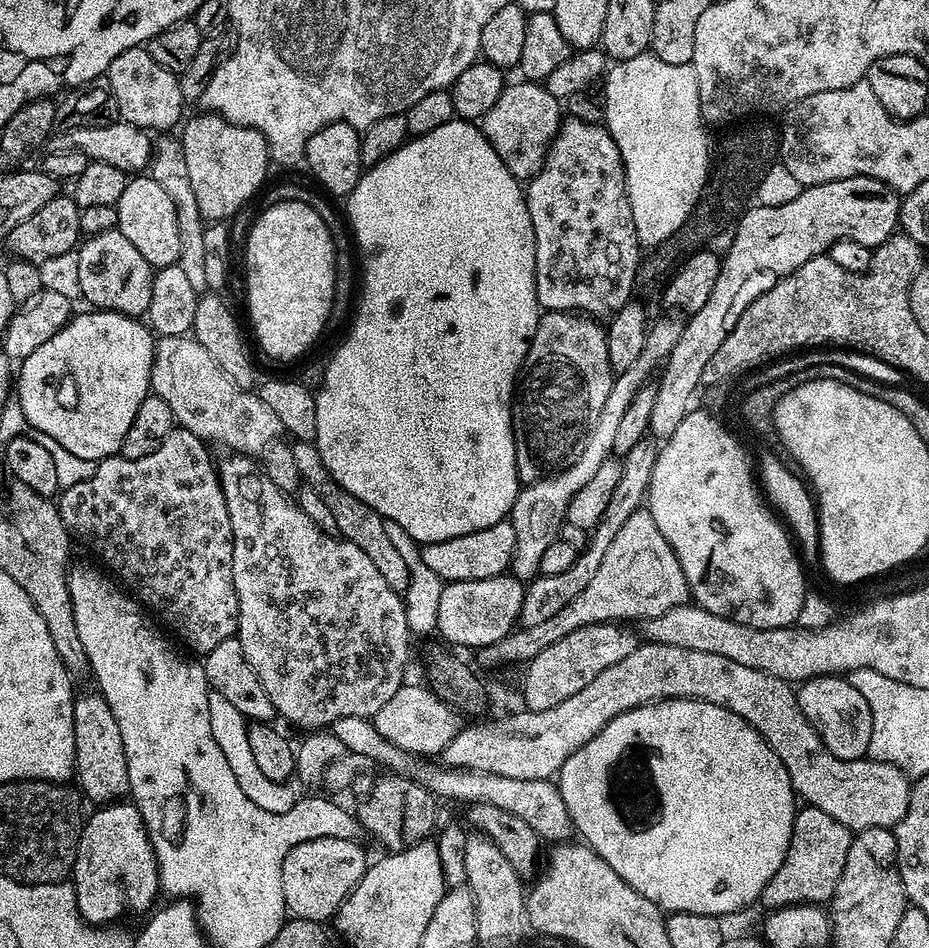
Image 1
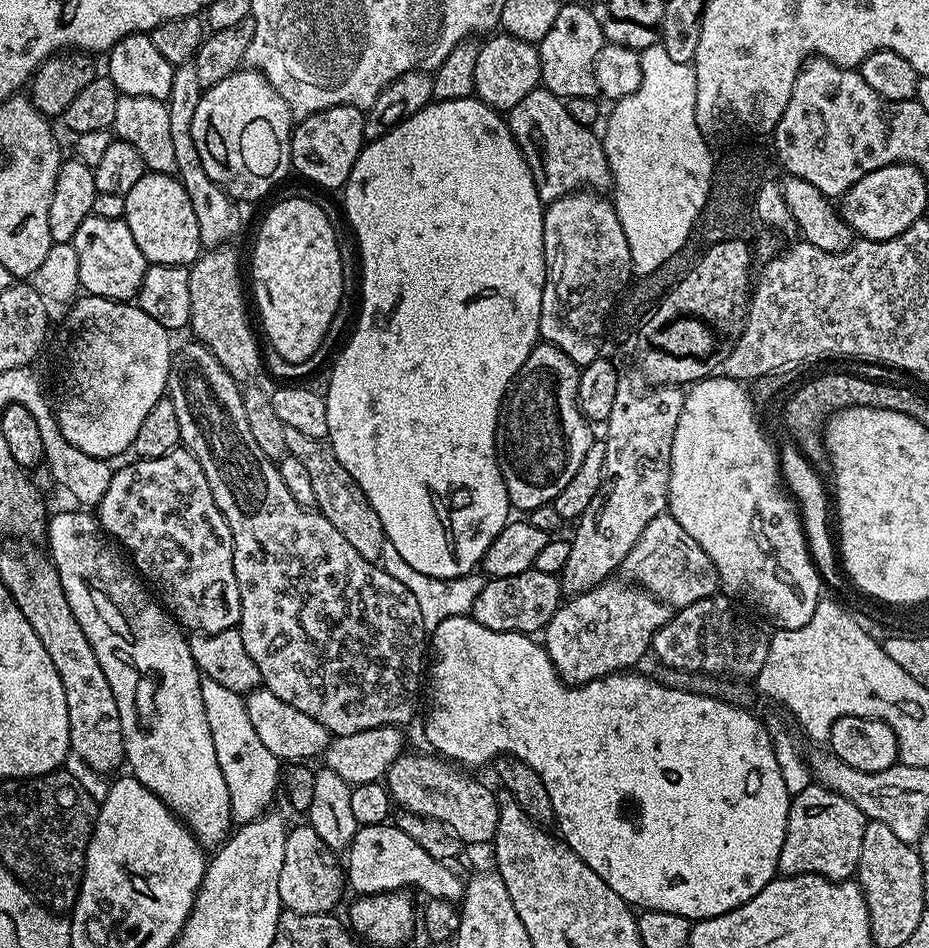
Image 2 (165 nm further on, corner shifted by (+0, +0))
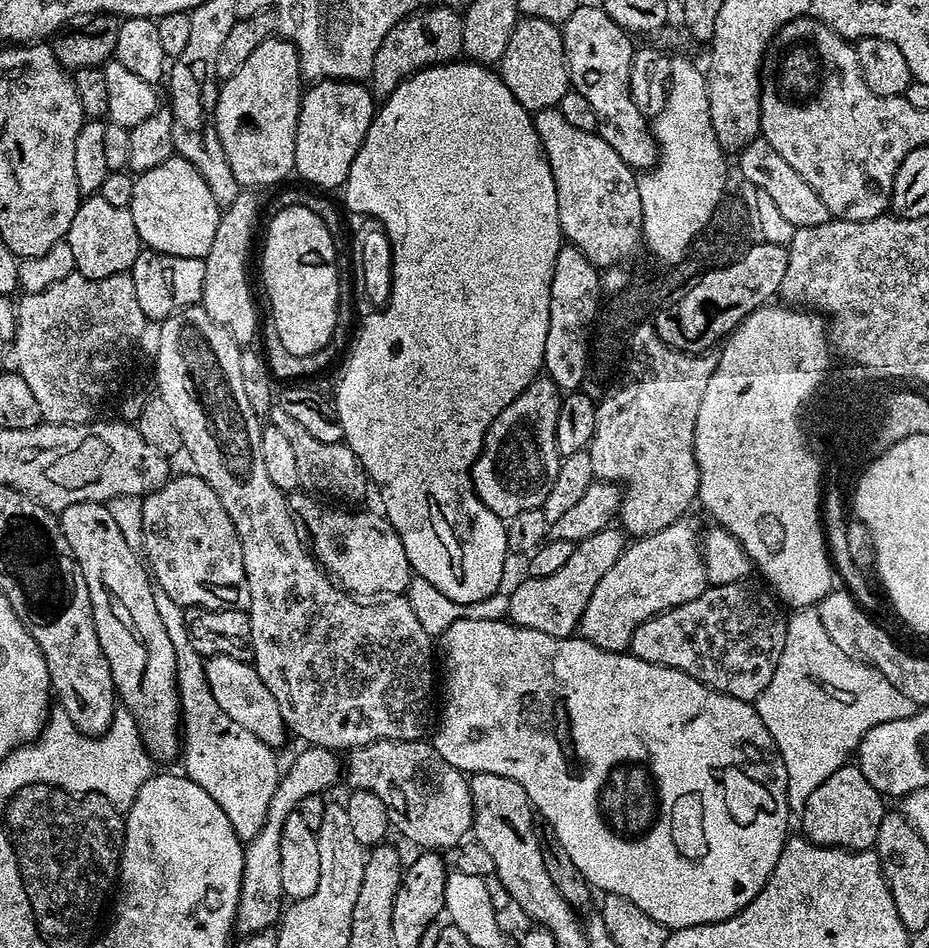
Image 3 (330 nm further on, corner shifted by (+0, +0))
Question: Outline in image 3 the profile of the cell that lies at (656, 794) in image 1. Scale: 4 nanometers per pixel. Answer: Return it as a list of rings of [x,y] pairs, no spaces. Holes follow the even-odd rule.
[[[460,619],[445,630],[442,642],[444,642],[444,709],[440,712],[440,725],[436,728],[436,737],[431,737],[430,740],[432,747],[438,750],[438,754],[442,754],[442,758],[446,758],[446,762],[450,762],[450,766],[454,766],[462,773],[489,772],[490,774],[498,774],[502,778],[514,778],[514,782],[518,782],[518,786],[522,786],[522,790],[526,790],[528,800],[538,813],[539,819],[550,822],[554,834],[558,834],[558,842],[562,842],[566,854],[570,854],[574,866],[578,866],[578,870],[582,870],[582,874],[593,889],[600,891],[601,888],[601,893],[609,896],[630,898],[630,902],[634,902],[634,906],[638,906],[638,910],[646,910],[646,914],[650,914],[650,918],[654,918],[654,922],[663,924],[669,930],[689,928],[695,924],[713,924],[719,920],[730,918],[741,912],[760,893],[782,854],[784,844],[788,841],[790,809],[788,806],[788,787],[786,786],[786,766],[782,762],[780,751],[776,749],[774,738],[770,738],[770,730],[766,730],[762,718],[756,713],[755,707],[749,701],[730,698],[718,690],[707,688],[702,682],[690,678],[690,674],[682,674],[682,670],[642,662],[637,656],[624,652],[607,652],[601,648],[596,648],[589,640],[585,640],[579,635],[551,636],[542,630],[519,628],[517,624],[511,623],[507,619],[496,621]]]

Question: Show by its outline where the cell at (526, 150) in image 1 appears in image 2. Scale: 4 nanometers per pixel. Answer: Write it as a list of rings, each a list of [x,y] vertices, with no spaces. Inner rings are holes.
[[[539,86],[526,94],[526,98],[518,102],[507,113],[506,119],[514,142],[518,142],[518,146],[526,158],[526,166],[530,166],[530,174],[534,178],[538,198],[545,206],[554,203],[558,198],[570,196],[573,192],[583,189],[585,186],[592,190],[611,189],[613,187],[612,171],[606,158],[603,139],[597,133],[595,136],[595,131],[592,128],[574,122],[574,118],[570,118],[567,103],[555,96],[553,92],[549,92],[547,88]]]

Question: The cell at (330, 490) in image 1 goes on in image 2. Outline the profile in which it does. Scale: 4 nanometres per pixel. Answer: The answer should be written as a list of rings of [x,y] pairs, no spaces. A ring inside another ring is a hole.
[[[286,428],[286,446],[288,447],[287,455],[299,458],[306,466],[306,471],[310,474],[310,482],[314,485],[314,498],[316,499],[316,508],[362,554],[362,558],[373,562],[379,561],[384,554],[386,541],[382,522],[378,519],[378,514],[374,506],[370,506],[370,498],[362,494],[358,482],[346,474],[346,466],[338,462],[338,458],[332,453],[332,445],[319,440],[310,438],[306,434],[301,434],[299,430],[290,430]]]

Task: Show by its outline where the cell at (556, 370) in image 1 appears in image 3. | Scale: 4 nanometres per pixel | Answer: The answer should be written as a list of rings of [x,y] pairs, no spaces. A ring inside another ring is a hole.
[[[537,378],[488,427],[480,457],[472,467],[472,485],[478,498],[500,520],[507,522],[523,511],[543,509],[562,459],[556,445],[561,399],[553,380]]]

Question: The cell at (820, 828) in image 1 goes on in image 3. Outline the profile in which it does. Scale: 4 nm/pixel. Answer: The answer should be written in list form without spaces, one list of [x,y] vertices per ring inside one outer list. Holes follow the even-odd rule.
[[[855,763],[843,764],[830,778],[806,798],[804,808],[798,814],[799,831],[804,839],[812,844],[821,844],[827,848],[846,848],[850,852],[867,852],[878,838],[878,826],[882,826],[882,818],[886,811],[885,797],[880,795],[870,782],[866,782],[866,774],[856,767]]]

